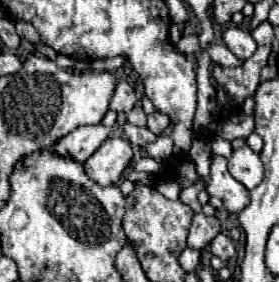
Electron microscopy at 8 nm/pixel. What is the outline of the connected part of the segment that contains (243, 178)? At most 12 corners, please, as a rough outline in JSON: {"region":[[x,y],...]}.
{"region":[[247,144],[229,158],[229,174],[247,190],[263,182],[263,164]]}

